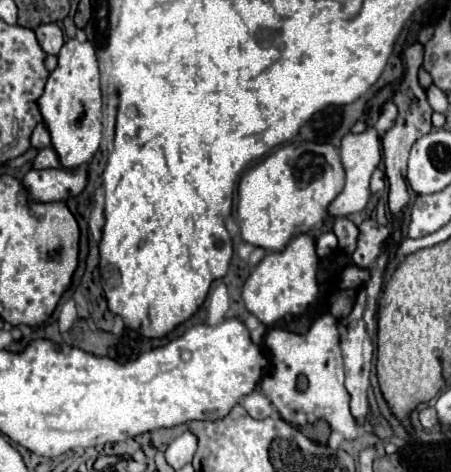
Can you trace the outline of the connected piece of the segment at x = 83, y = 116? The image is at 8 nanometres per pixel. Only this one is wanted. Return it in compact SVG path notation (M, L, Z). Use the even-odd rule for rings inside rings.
M68 39L60 53L58 65L50 73L44 93L38 99L42 121L50 133L50 145L56 151L62 169L76 169L86 165L100 147L100 83L98 83L98 63L94 47L90 41L80 43L78 39Z

